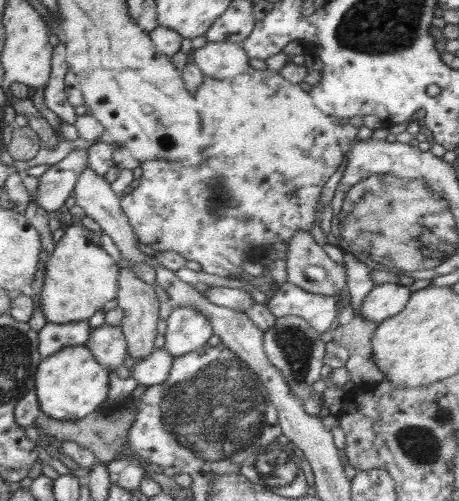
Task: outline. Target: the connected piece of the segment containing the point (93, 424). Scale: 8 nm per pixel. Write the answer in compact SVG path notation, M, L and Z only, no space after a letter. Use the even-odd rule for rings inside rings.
M138 406L126 411L116 411L116 415L102 414L100 409L92 411L84 419L79 420L62 420L52 419L44 412L41 412L35 419L34 426L46 435L52 435L58 441L71 441L89 449L95 455L95 459L101 463L108 464L113 459L118 459L125 455L127 451L128 432L131 428L132 422L136 419L136 410Z

